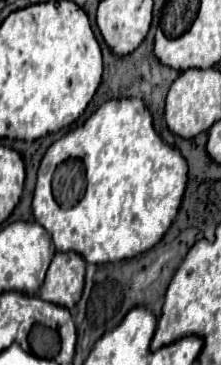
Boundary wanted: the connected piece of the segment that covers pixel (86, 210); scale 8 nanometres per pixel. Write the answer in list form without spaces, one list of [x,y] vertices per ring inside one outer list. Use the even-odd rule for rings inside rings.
[[[111,99],[105,101],[83,125],[75,127],[47,149],[37,173],[37,187],[31,207],[35,219],[47,229],[47,233],[51,233],[57,251],[75,251],[87,263],[113,263],[131,259],[163,239],[177,215],[185,185],[187,161],[177,149],[163,143],[163,139],[155,133],[153,119],[145,103],[141,99]],[[67,159],[85,161],[87,189],[83,199],[75,207],[61,209],[55,201],[51,201],[51,175],[55,167]]]

